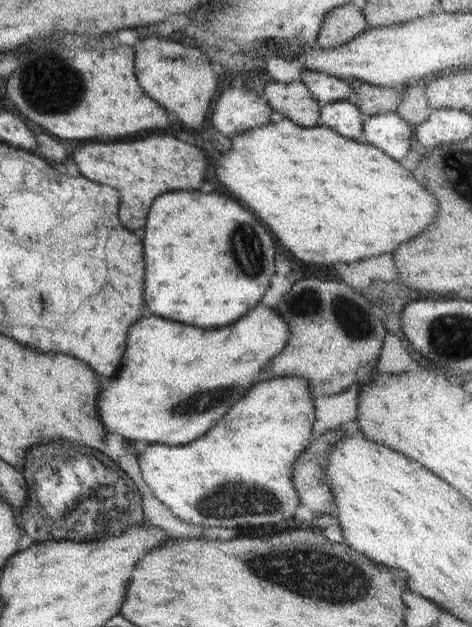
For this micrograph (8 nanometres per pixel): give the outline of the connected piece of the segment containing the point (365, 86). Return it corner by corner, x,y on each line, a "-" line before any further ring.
354,78
348,82
355,93
355,104
366,117
398,111
402,87
380,87

